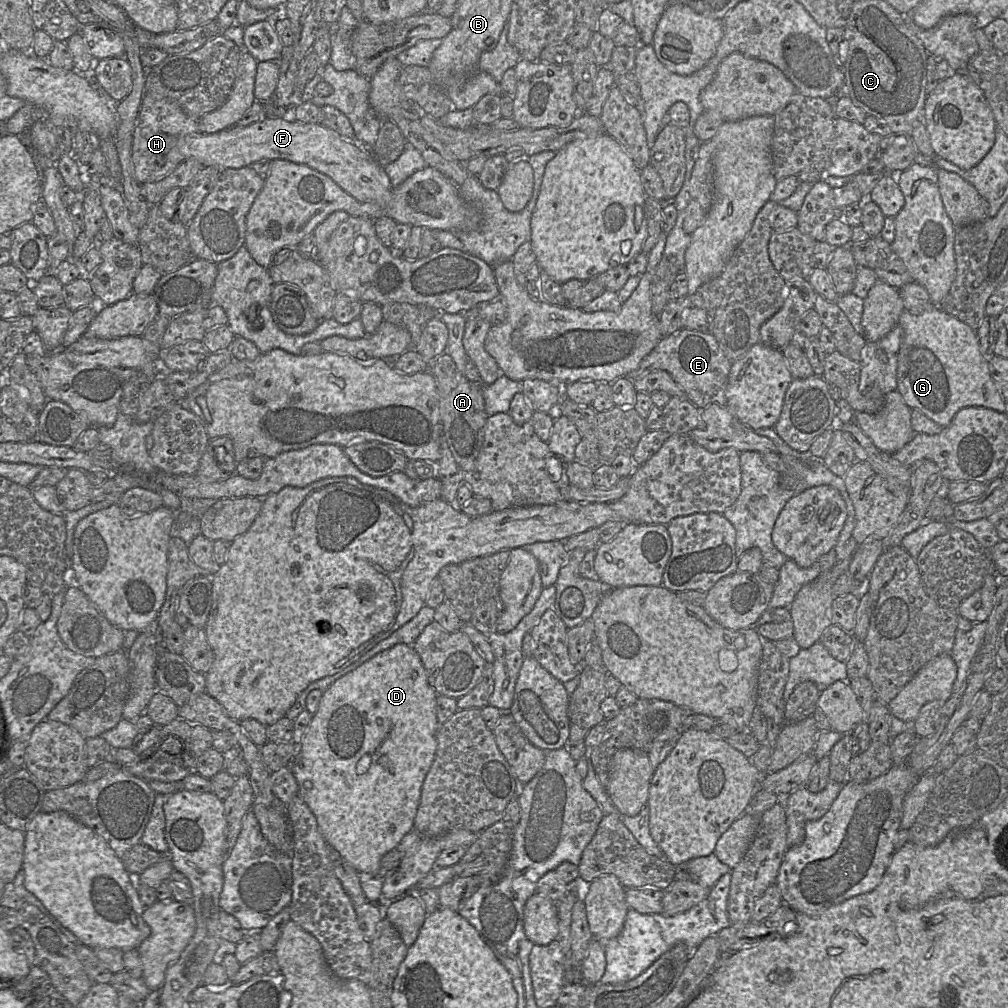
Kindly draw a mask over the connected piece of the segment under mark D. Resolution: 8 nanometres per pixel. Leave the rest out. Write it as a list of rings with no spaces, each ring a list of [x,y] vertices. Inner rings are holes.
[[[404,643],[396,644],[337,679],[323,692],[318,710],[313,715],[301,744],[297,748],[297,754],[291,761],[292,773],[298,782],[299,795],[314,814],[325,841],[364,877],[380,876],[382,857],[395,849],[402,838],[414,829],[422,786],[435,759],[438,746],[439,723],[436,715],[436,698],[437,693],[428,682],[420,656],[411,646]]]

